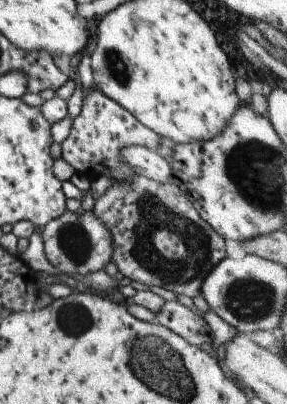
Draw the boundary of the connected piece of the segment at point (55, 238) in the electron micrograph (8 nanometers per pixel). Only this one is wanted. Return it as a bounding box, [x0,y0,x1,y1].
[40,210,112,275]

